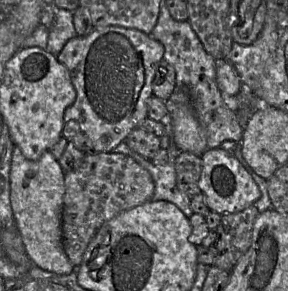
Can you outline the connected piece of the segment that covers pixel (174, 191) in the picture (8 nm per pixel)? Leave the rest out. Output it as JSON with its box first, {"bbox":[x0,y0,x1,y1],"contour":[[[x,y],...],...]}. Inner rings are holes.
{"bbox":[112,119,193,219],"contour":[[[168,119],[164,122],[164,134],[168,136],[168,160],[164,165],[156,166],[150,160],[132,151],[125,142],[121,142],[112,152],[121,153],[133,158],[142,168],[147,170],[154,182],[153,201],[168,201],[175,204],[189,219],[193,214],[190,198],[179,190],[176,184],[175,161],[180,150],[173,141],[172,129]]]}

